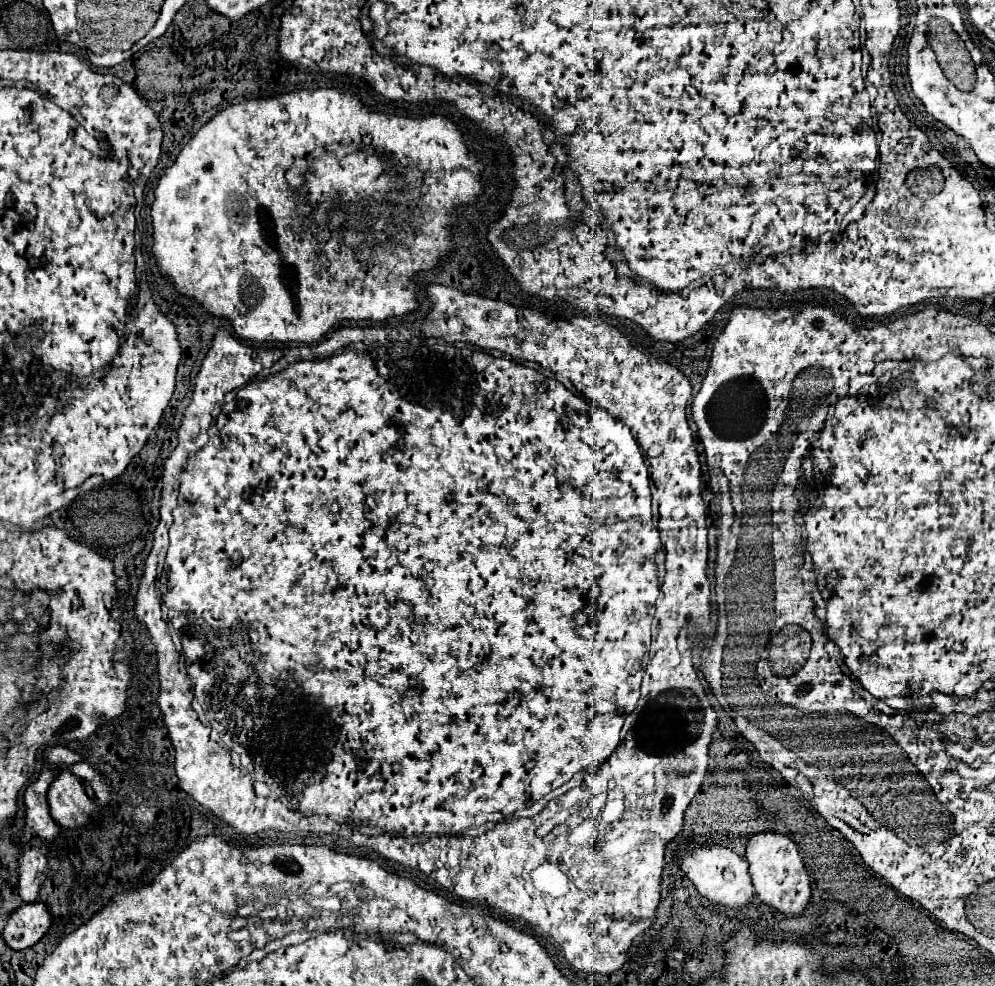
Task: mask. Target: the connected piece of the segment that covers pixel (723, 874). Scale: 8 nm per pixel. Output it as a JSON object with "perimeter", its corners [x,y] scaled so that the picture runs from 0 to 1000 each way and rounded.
{"perimeter":[[[707,857],[707,859],[692,861],[692,863],[680,861],[678,867],[682,867],[682,881],[698,896],[698,900],[709,912],[729,918],[729,920],[745,920],[757,912],[759,904],[753,891],[751,873],[743,869],[741,865],[737,865],[733,859]]]}

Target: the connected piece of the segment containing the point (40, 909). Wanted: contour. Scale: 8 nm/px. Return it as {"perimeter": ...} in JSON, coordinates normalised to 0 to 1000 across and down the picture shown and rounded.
{"perimeter":[[[45,916],[21,918],[15,922],[5,938],[3,950],[13,965],[23,965],[33,960],[51,940],[51,926]]]}

